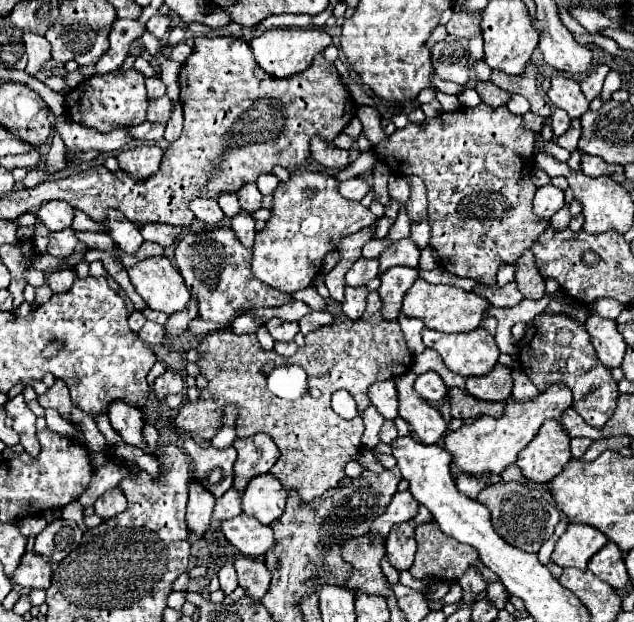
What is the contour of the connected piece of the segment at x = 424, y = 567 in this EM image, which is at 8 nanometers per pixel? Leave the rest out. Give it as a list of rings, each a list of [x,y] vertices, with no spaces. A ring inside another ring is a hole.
[[[432,520],[424,522],[424,524],[418,524],[416,526],[416,542],[418,542],[418,552],[416,552],[416,560],[410,568],[410,574],[412,578],[416,580],[444,580],[448,584],[454,584],[458,578],[462,578],[462,574],[466,574],[466,570],[470,566],[478,566],[480,574],[486,576],[486,582],[488,584],[494,584],[494,582],[500,582],[498,576],[492,574],[490,568],[486,568],[482,564],[482,560],[478,558],[478,552],[472,548],[472,546],[466,546],[466,544],[460,544],[456,542],[454,538],[446,536],[442,530],[438,530],[438,524],[434,524]]]

